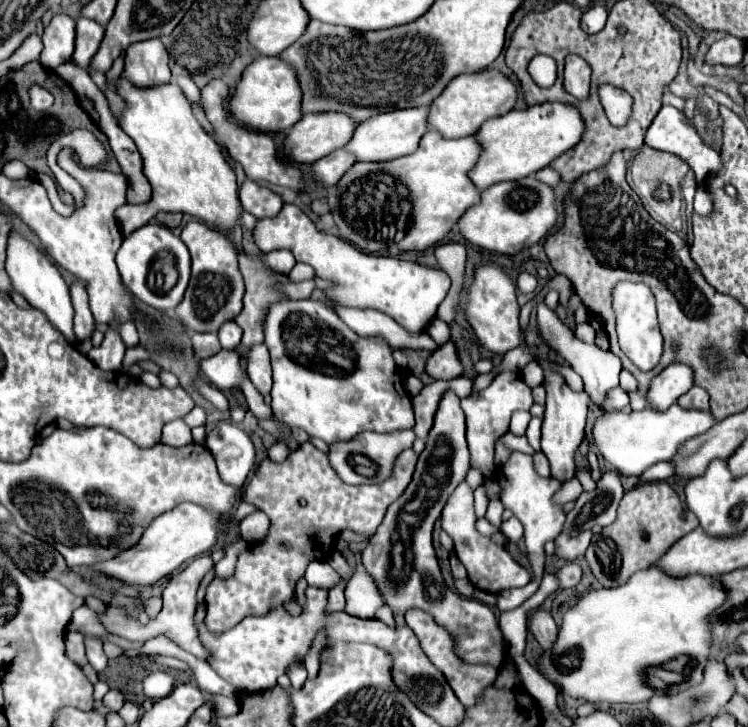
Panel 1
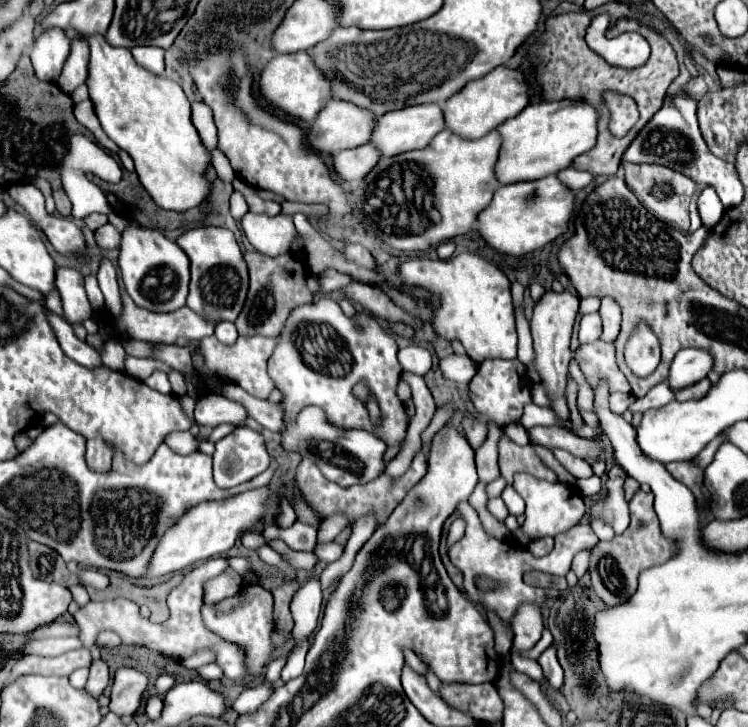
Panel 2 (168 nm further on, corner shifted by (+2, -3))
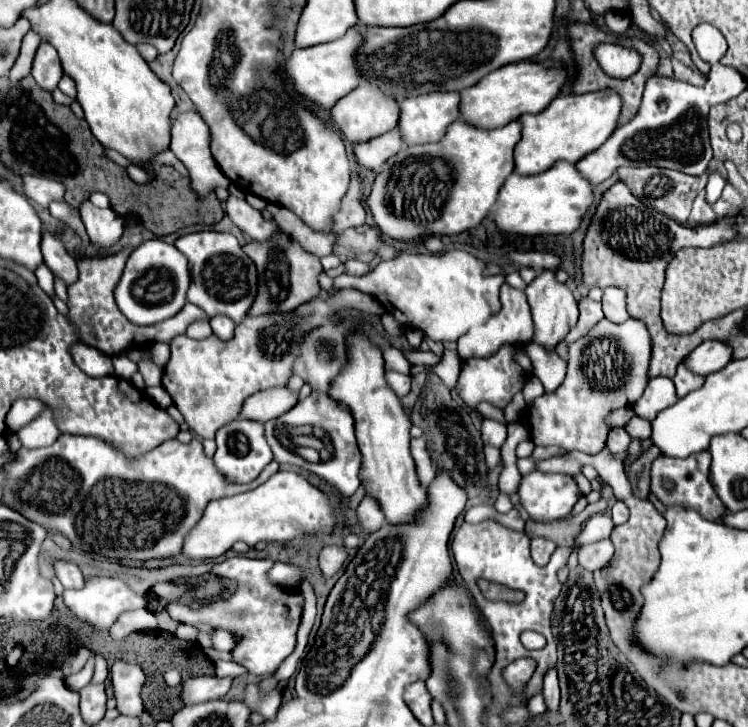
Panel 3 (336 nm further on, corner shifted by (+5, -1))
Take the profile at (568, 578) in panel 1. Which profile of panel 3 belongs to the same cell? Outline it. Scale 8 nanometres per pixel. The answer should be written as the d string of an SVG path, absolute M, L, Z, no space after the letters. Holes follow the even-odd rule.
M603 539L603 541L597 541L597 543L589 543L589 545L581 545L579 547L579 555L577 555L578 563L587 569L587 571L597 571L601 569L603 565L607 565L609 557L613 555L613 545L609 539ZM605 555L607 557L605 557ZM605 559L605 563L603 563Z

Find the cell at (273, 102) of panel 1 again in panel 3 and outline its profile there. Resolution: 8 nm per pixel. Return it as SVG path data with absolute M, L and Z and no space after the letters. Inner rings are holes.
M349 29L341 39L323 43L323 45L313 45L305 49L295 49L293 55L285 61L285 75L293 81L295 91L305 97L307 101L315 103L317 107L329 109L333 107L343 95L353 91L359 85L359 73L355 69L355 53L359 49L361 37Z

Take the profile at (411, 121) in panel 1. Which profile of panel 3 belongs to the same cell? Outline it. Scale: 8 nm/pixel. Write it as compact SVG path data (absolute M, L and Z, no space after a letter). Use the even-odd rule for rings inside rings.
M429 93L399 103L399 133L405 145L439 141L449 123L459 119L459 93Z

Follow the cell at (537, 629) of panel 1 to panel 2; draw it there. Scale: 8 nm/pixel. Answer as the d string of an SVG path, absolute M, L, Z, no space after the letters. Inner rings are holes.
M550 647L548 651L544 651L544 655L538 659L538 663L540 663L540 667L544 671L544 677L550 683L550 687L558 691L562 687L564 673L562 673L562 667L560 667L560 663L556 659L556 649Z

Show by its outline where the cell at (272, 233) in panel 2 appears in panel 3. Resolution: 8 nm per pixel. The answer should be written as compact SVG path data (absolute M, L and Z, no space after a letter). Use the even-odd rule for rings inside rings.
M231 195L227 199L225 211L231 217L231 221L253 241L267 241L269 237L273 237L273 233L279 231L275 221L263 219L263 215L257 209L253 209L245 199L237 199Z

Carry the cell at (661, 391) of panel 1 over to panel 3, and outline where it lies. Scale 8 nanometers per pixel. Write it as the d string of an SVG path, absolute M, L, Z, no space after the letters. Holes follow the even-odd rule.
M705 341L697 349L693 349L685 359L685 367L697 375L709 375L723 369L731 361L731 349L721 341Z

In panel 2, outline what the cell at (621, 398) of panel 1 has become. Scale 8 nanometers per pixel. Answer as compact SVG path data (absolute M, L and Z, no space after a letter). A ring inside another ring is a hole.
M668 381L658 383L644 399L636 399L636 403L630 407L630 411L648 411L648 409L656 409L662 407L666 403L670 403L674 399L674 391L670 389Z

